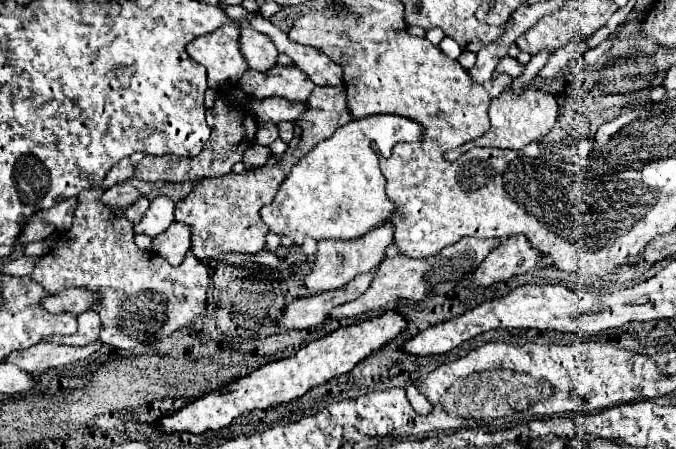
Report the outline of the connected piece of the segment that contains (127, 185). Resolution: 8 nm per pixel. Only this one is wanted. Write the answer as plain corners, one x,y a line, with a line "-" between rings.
118,182
112,188
108,188
102,196
102,200
106,200
106,204
110,204
118,214
124,214
124,210
138,198
140,192
134,188
132,182

